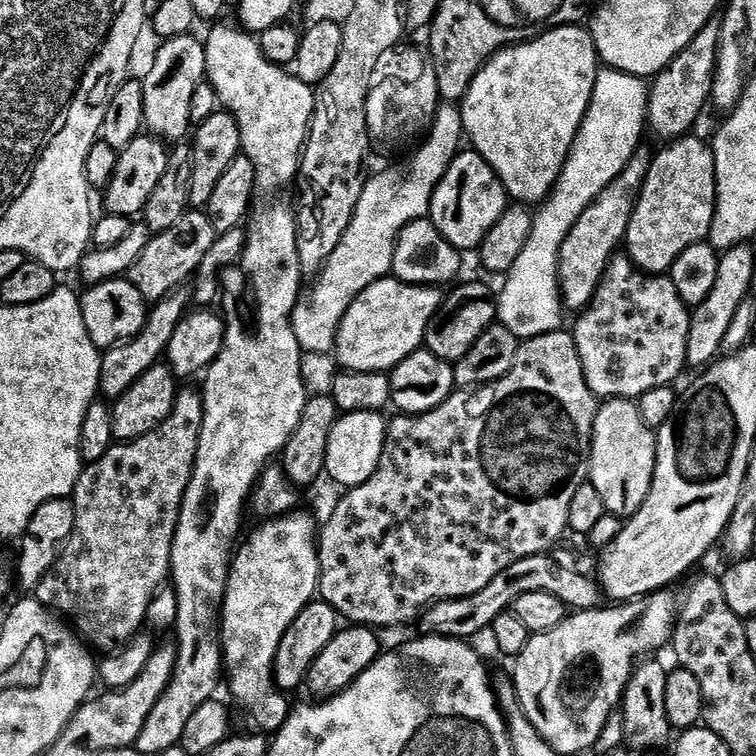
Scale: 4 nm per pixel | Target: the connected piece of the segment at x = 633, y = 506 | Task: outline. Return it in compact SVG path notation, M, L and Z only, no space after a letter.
M605 400L597 407L592 427L592 447L586 456L586 472L592 479L603 511L629 518L646 502L656 469L657 433L638 420L642 410L634 410L630 400Z

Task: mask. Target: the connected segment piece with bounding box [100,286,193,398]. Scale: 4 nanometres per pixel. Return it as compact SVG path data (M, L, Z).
M181 286L175 292L157 299L148 316L144 331L138 333L133 340L122 340L118 344L111 345L103 353L102 370L100 371L100 392L103 395L119 398L124 392L138 382L138 378L153 365L159 363L167 353L170 338L174 338L174 330L183 322L190 305L193 303L193 293L187 287Z

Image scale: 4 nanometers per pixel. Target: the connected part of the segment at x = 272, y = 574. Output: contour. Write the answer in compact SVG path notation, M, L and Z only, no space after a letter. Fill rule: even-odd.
M334 502L314 505L312 512L317 522L301 510L267 519L233 555L220 623L226 686L228 684L231 694L250 709L258 728L266 734L280 732L292 709L291 702L277 690L273 668L286 630L319 591L320 524L329 521L336 509Z

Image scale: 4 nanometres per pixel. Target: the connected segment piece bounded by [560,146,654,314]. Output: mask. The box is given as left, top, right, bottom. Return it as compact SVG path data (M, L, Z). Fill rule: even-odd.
M647 146L637 148L622 174L618 174L618 178L614 178L614 182L610 182L610 186L606 186L602 194L598 194L596 201L584 211L582 218L578 218L578 222L562 242L560 290L562 303L569 313L579 314L591 304L596 297L604 271L617 255L616 247L625 243L636 203L646 182L646 174L652 165L653 155L653 149L650 150Z

